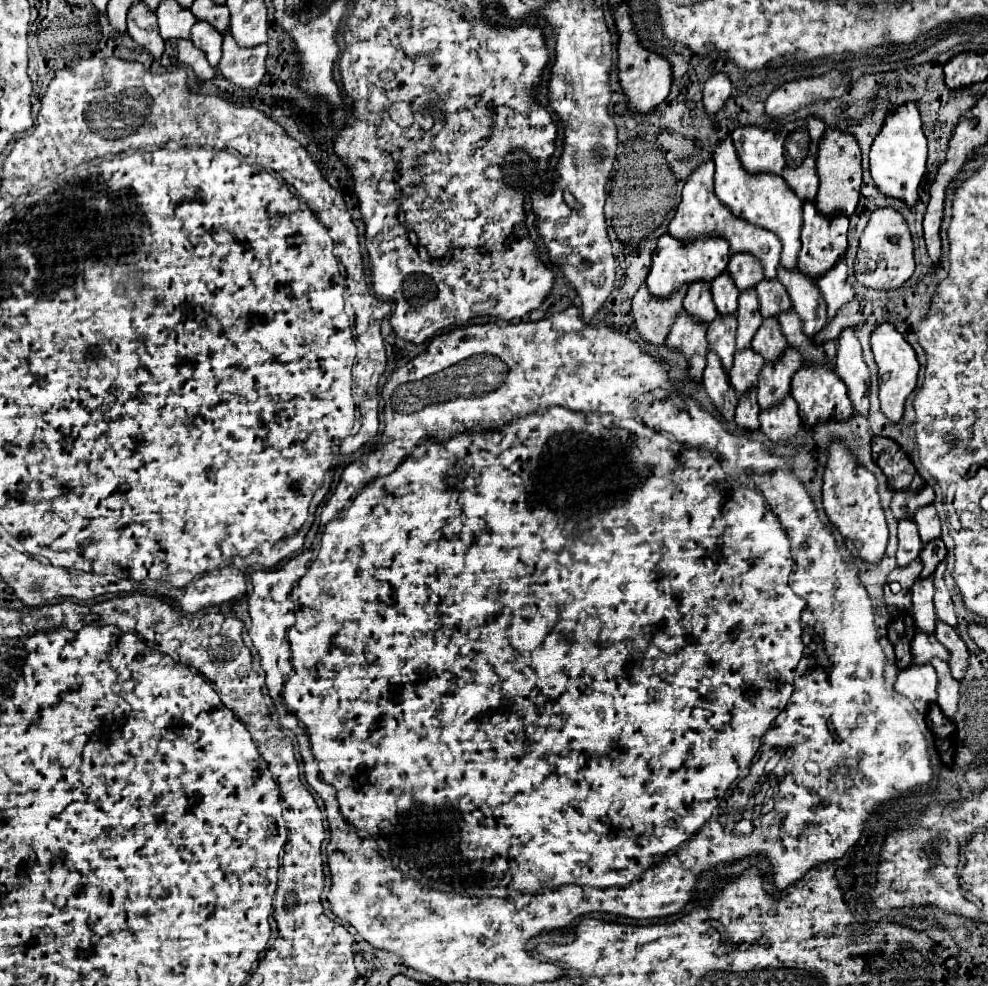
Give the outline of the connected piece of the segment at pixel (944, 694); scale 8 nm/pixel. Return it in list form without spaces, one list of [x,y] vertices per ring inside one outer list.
[[[935,659],[931,663],[937,671],[937,677],[939,677],[939,685],[937,685],[937,703],[939,707],[943,709],[943,713],[947,717],[953,717],[955,711],[957,711],[957,701],[959,701],[959,681],[953,679],[951,671],[949,671],[949,665],[941,659]]]

